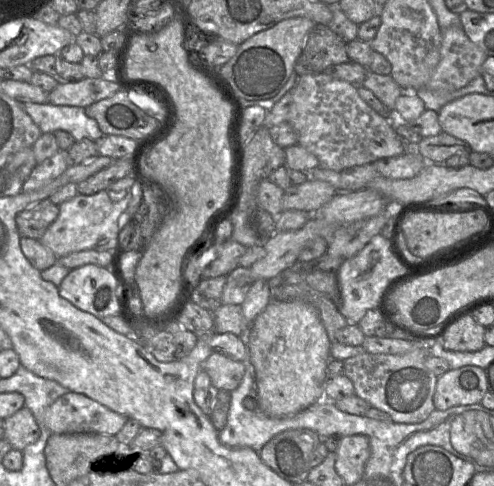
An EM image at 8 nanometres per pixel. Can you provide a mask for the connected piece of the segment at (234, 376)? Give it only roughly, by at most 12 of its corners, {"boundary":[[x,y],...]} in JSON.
{"boundary":[[213,351],[202,369],[218,389],[231,392],[245,365]]}

